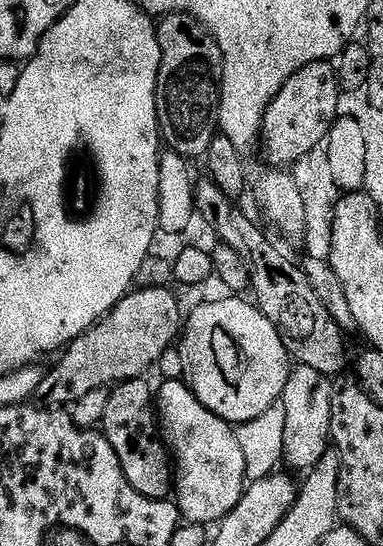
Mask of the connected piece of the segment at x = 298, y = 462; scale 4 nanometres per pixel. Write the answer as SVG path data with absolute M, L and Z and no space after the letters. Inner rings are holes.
M297 365L287 379L283 404L286 407L286 427L284 428L284 464L293 469L308 471L318 465L325 453L330 452L331 403L334 382L326 374L315 371L315 367Z

